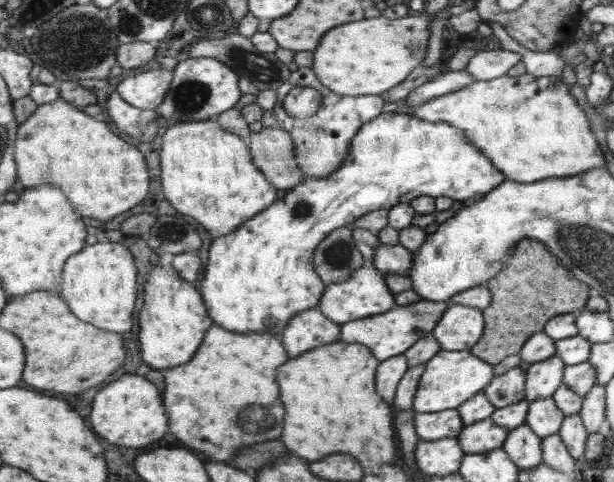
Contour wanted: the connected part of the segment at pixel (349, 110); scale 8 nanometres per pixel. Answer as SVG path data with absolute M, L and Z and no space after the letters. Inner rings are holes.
M300 67L290 72L289 77L276 89L277 105L273 107L276 117L276 127L291 133L295 142L295 157L297 157L299 170L303 172L303 180L307 178L327 178L341 167L343 160L350 153L350 142L354 140L361 128L377 115L381 116L385 101L381 95L348 96L335 93L318 80L317 74L311 67ZM295 87L313 87L321 93L321 104L317 112L308 119L293 119L283 108L283 101L287 93Z

